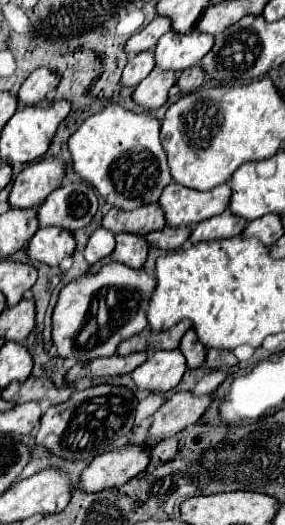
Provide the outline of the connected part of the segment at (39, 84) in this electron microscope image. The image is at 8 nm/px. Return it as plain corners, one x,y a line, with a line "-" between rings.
38,68
20,86
18,102
24,104
24,106
40,104
42,100
48,98
48,94
54,92
58,82
60,82
60,74
56,74
56,72
48,70
48,68

